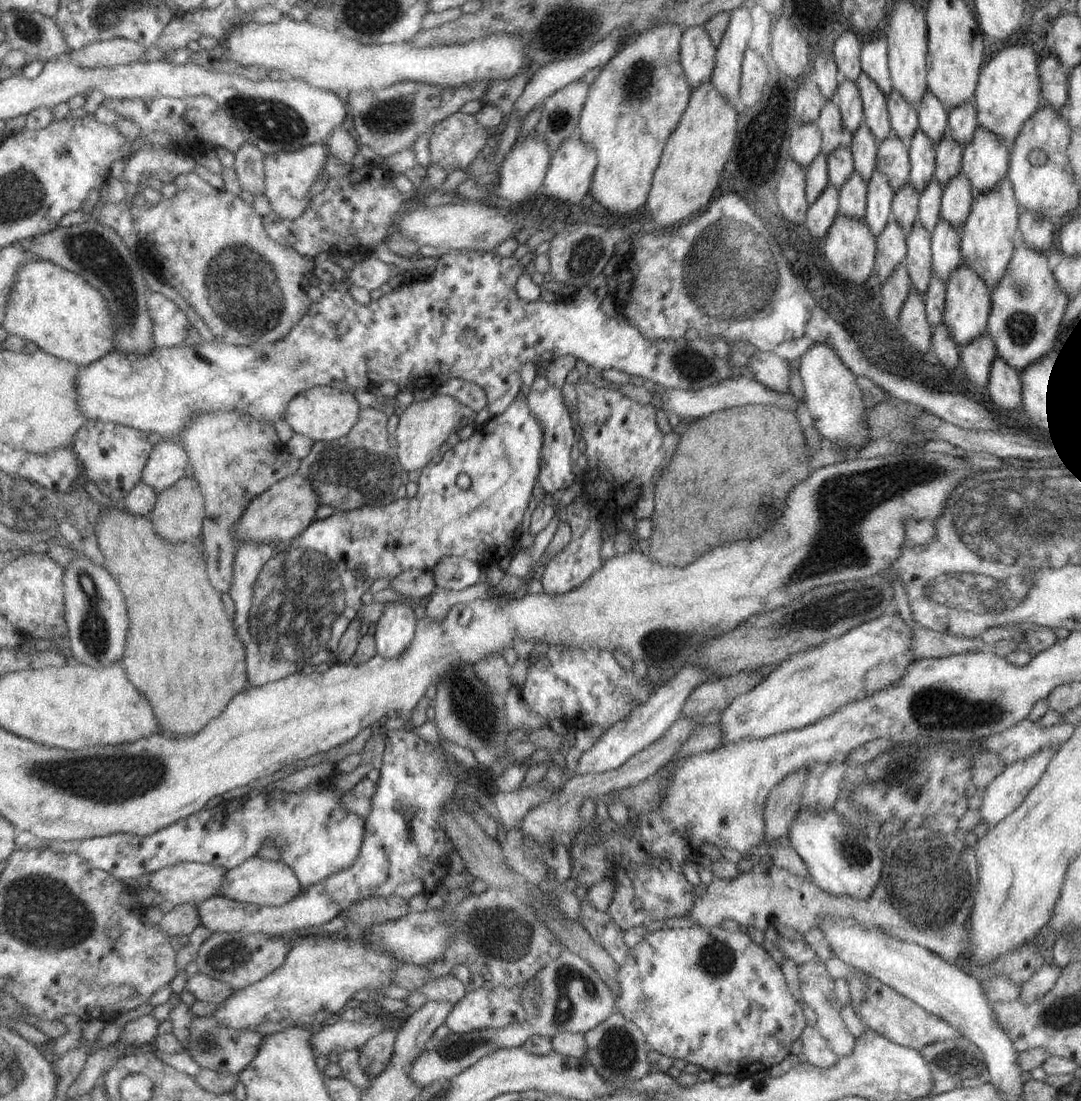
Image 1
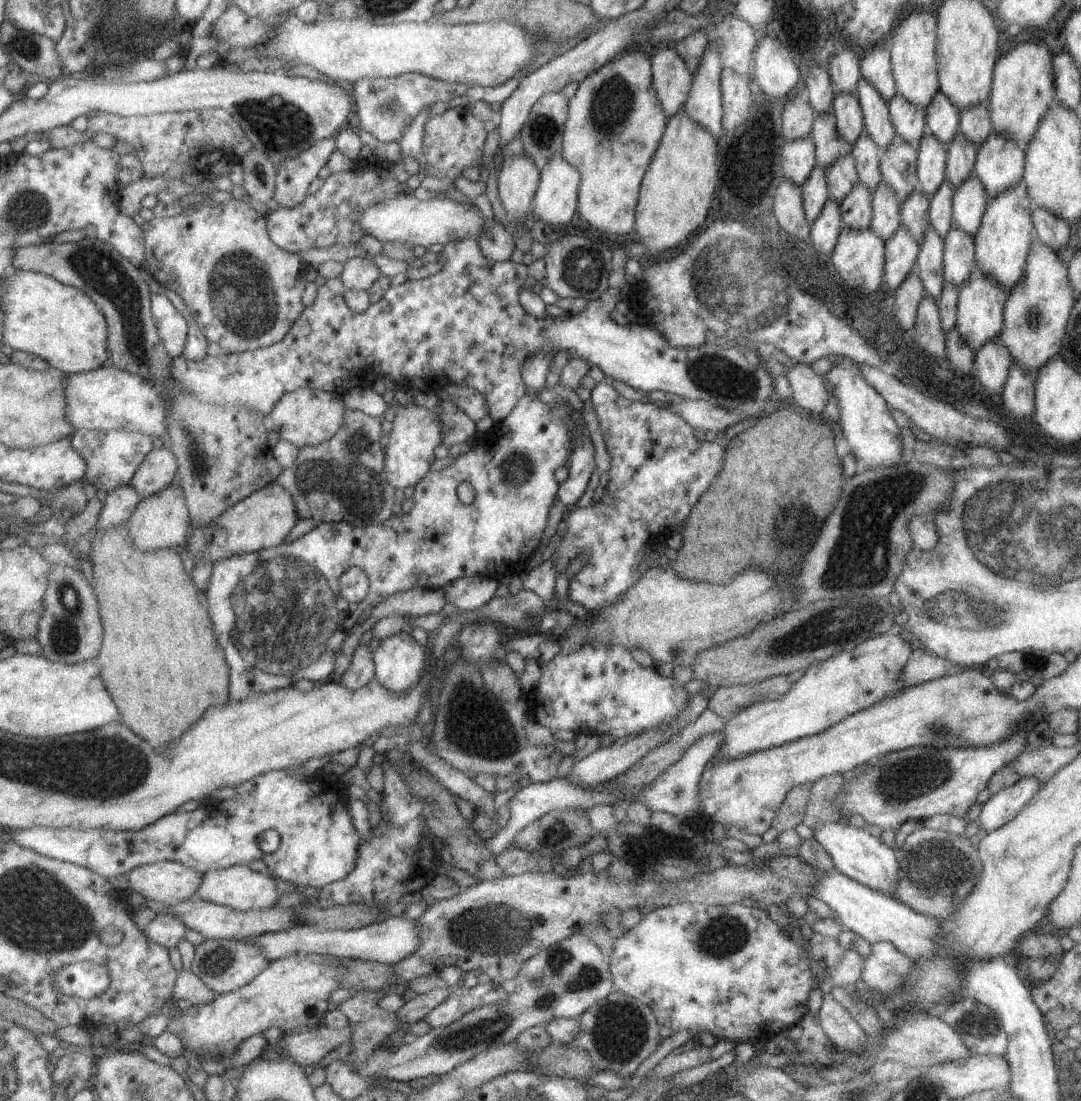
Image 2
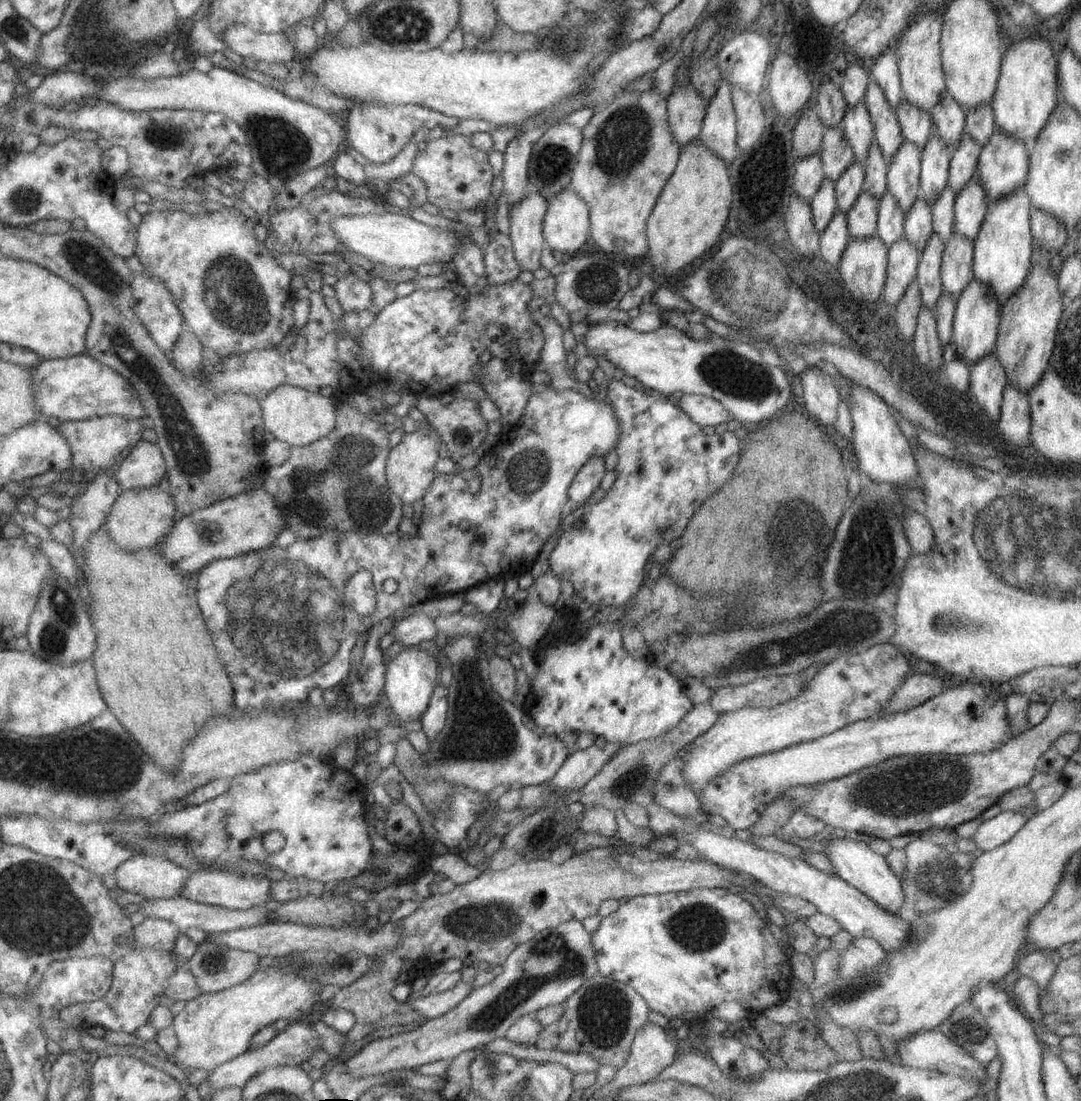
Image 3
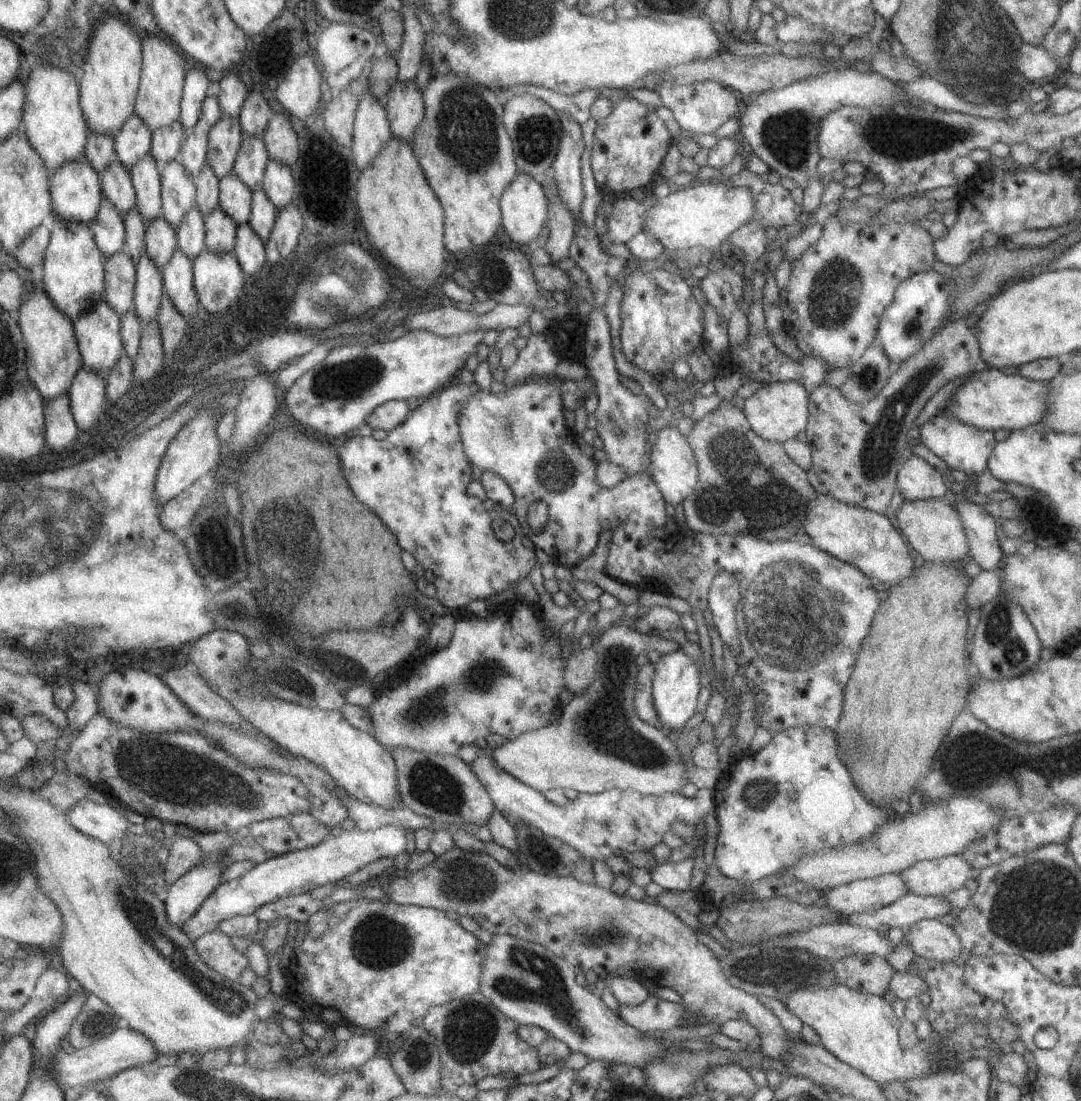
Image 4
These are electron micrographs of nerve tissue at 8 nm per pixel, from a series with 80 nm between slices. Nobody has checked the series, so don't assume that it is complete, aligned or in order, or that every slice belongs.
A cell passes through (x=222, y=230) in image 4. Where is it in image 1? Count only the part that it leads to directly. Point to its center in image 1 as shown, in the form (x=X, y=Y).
(x=852, y=196)

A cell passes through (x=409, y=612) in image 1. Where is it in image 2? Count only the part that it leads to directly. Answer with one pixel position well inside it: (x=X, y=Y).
(x=399, y=662)

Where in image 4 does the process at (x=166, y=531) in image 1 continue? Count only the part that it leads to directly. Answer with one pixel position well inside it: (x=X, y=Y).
(x=931, y=528)

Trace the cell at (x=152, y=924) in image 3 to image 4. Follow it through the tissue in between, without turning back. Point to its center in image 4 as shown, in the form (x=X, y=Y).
(x=930, y=939)

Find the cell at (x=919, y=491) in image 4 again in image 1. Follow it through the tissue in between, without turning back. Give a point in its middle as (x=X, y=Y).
(x=169, y=462)

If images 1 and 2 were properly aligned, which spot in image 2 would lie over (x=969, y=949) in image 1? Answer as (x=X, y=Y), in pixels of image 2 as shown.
(x=985, y=922)

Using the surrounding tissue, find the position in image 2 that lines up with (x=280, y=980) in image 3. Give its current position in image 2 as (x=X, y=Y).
(x=279, y=984)

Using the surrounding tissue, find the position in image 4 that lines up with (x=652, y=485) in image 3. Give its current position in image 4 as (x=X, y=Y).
(x=433, y=491)

